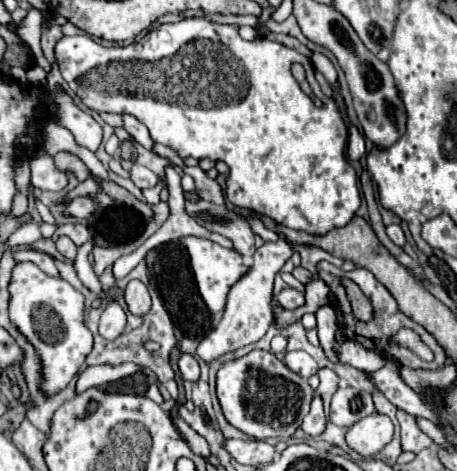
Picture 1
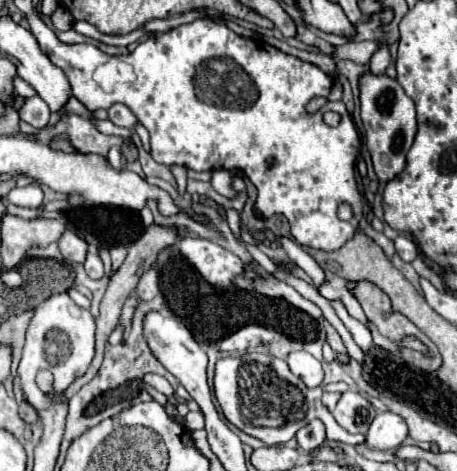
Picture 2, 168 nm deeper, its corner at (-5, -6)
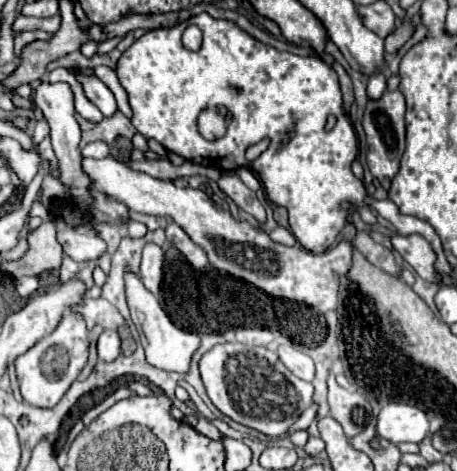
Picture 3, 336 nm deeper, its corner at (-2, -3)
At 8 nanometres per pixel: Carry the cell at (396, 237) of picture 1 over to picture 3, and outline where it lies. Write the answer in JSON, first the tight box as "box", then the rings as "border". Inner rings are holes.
{"box":[392,235,440,283],"border":[[[392,235],[392,247],[394,251],[398,251],[402,255],[402,259],[412,265],[416,269],[416,273],[426,279],[426,281],[434,281],[440,283],[434,271],[434,251],[430,249],[428,241],[420,235]]]}

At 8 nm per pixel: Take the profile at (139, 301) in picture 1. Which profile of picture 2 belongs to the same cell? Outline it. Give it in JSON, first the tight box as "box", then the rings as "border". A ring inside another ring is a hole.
{"box":[137,268,159,300],"border":[[[149,268],[141,276],[141,280],[137,284],[137,294],[139,294],[141,300],[151,300],[151,298],[155,298],[157,292],[159,292],[159,276],[157,276],[157,270],[155,268]]]}

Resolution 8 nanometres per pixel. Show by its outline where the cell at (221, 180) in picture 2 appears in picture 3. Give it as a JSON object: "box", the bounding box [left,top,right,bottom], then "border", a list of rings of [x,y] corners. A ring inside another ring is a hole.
{"box":[218,171,266,225],"border":[[[234,171],[234,175],[222,175],[218,179],[218,187],[220,191],[230,197],[240,209],[244,209],[246,213],[250,213],[260,225],[266,223],[266,213],[264,213],[264,207],[262,203],[256,199],[256,193],[250,191],[238,177],[238,173]]]}

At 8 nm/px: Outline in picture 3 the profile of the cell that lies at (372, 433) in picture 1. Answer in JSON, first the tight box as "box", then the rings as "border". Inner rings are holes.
{"box":[376,403,430,443],"border":[[[388,403],[380,409],[376,421],[378,437],[390,443],[420,443],[430,433],[430,423],[424,411],[404,403]]]}

